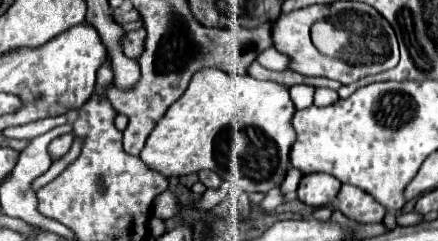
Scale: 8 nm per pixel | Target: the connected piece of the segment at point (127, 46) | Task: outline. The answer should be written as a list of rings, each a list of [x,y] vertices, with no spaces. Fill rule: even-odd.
[[[134,30],[134,32],[126,32],[122,46],[124,46],[124,54],[130,58],[140,58],[140,52],[144,52],[144,38],[146,38],[146,30]]]

